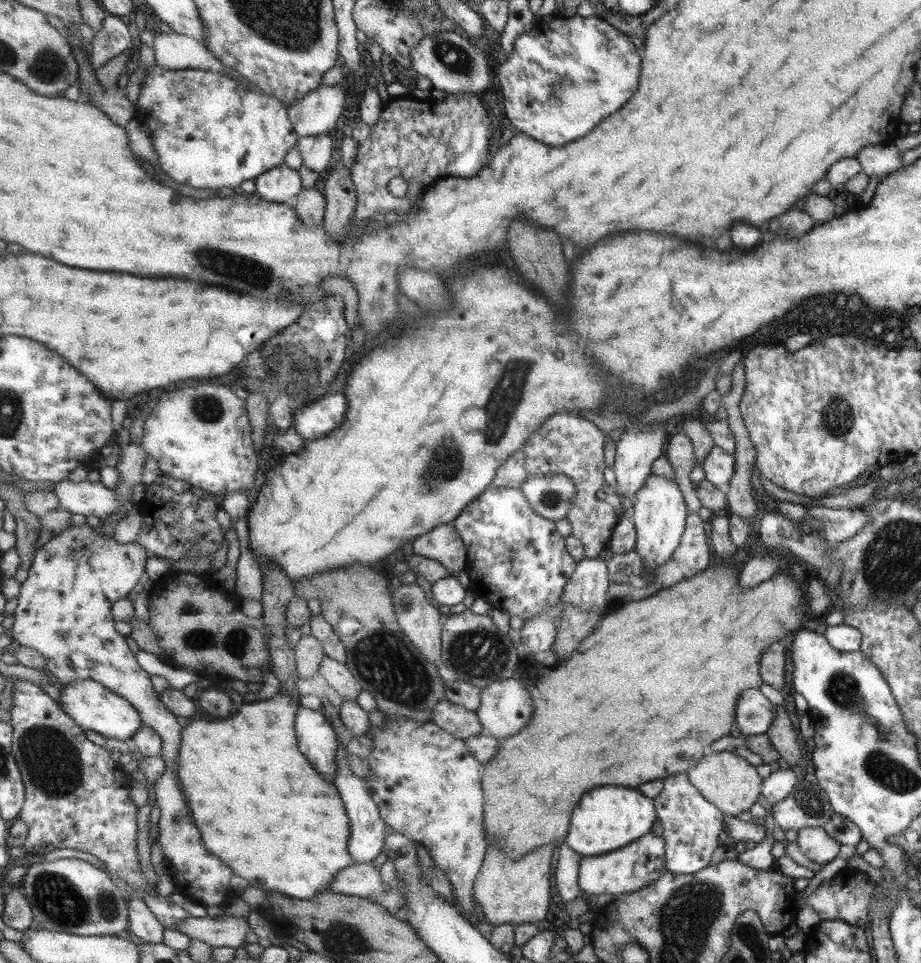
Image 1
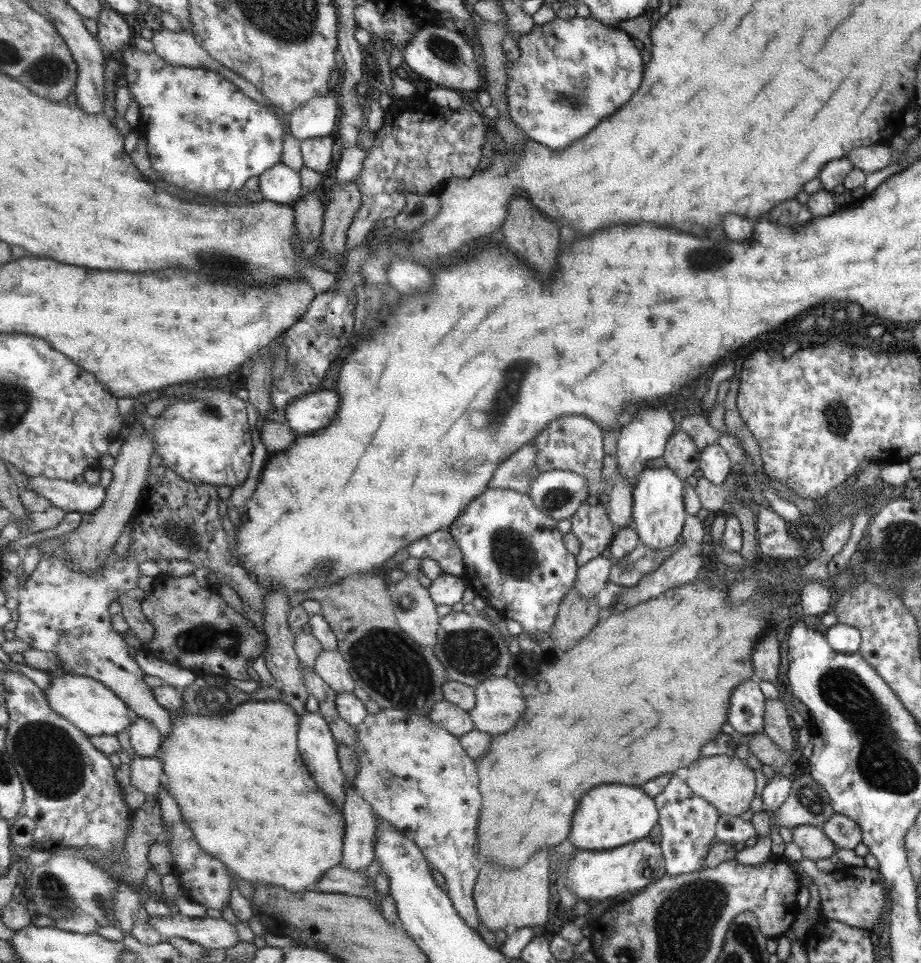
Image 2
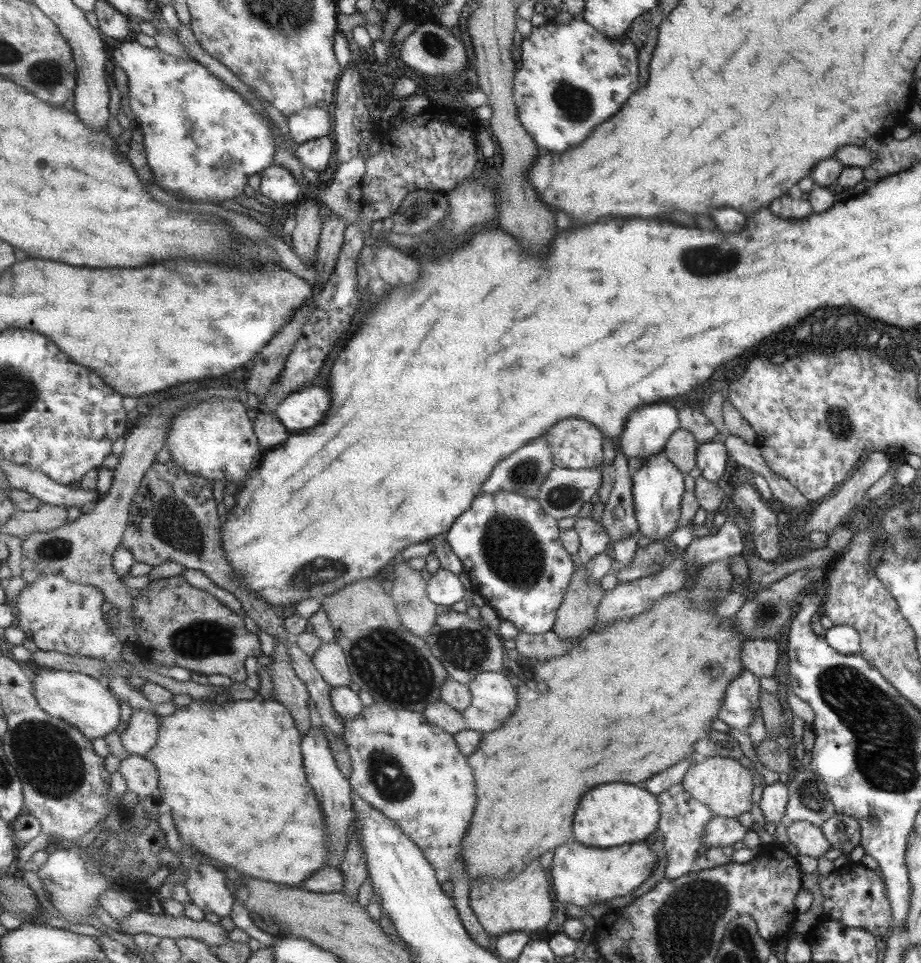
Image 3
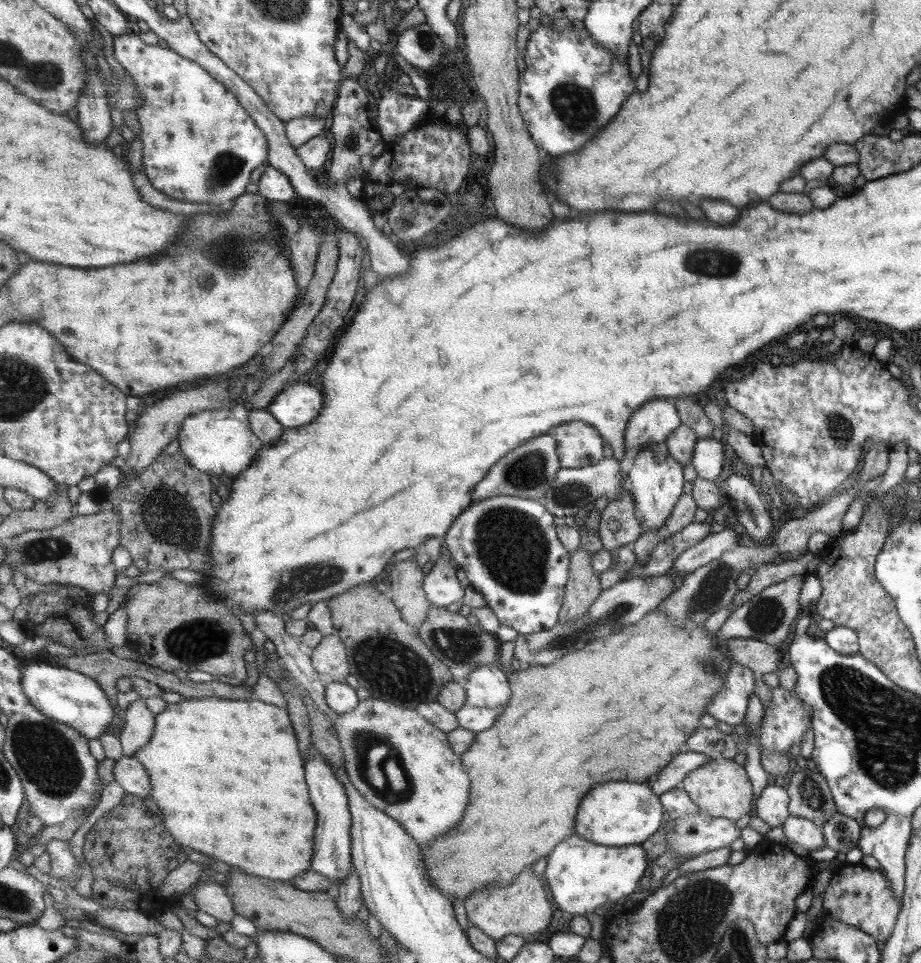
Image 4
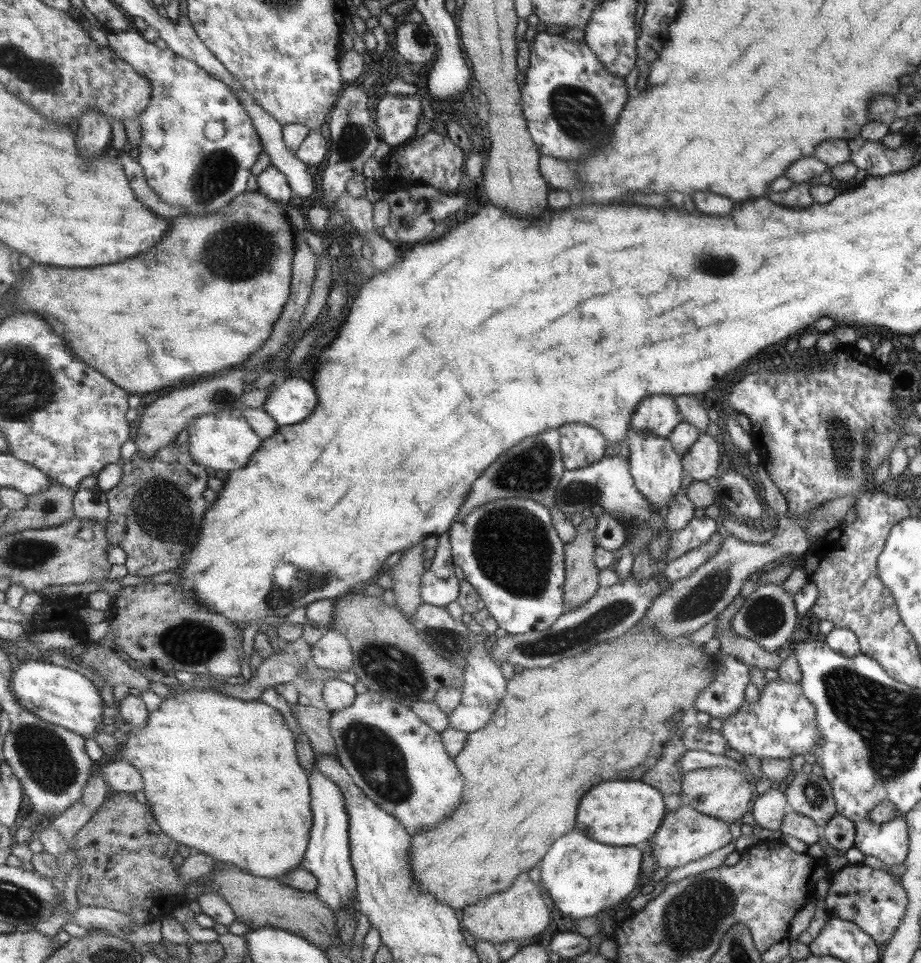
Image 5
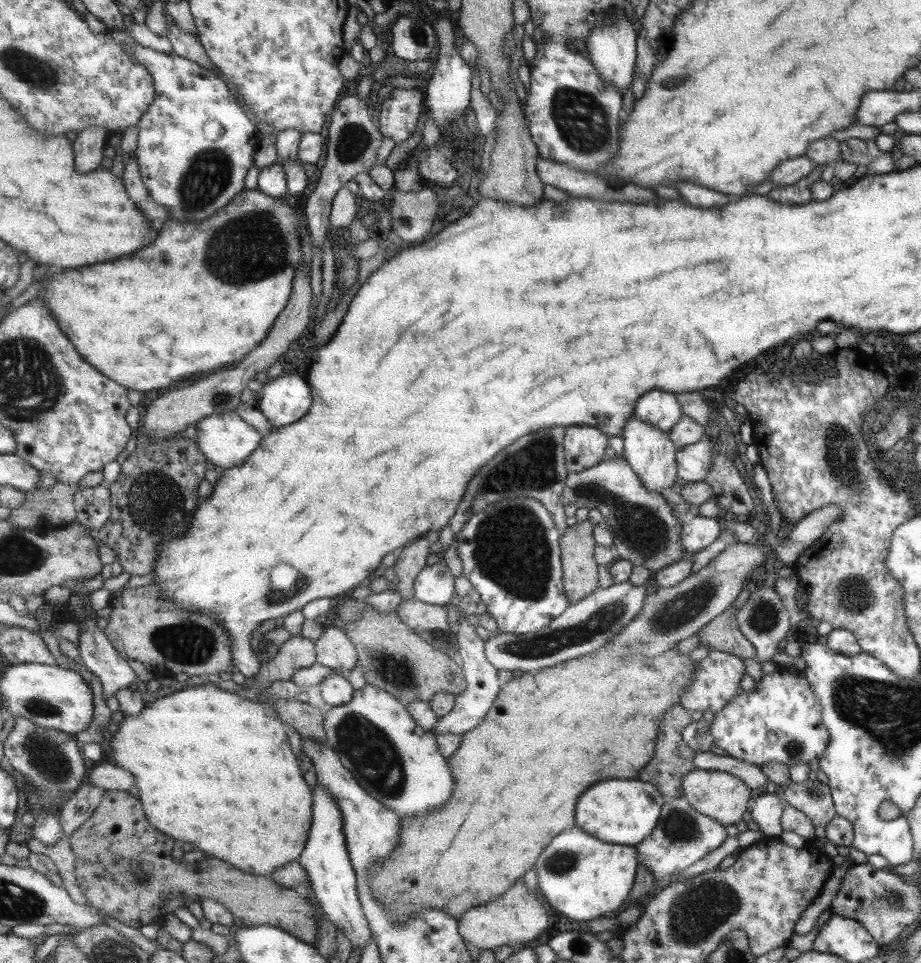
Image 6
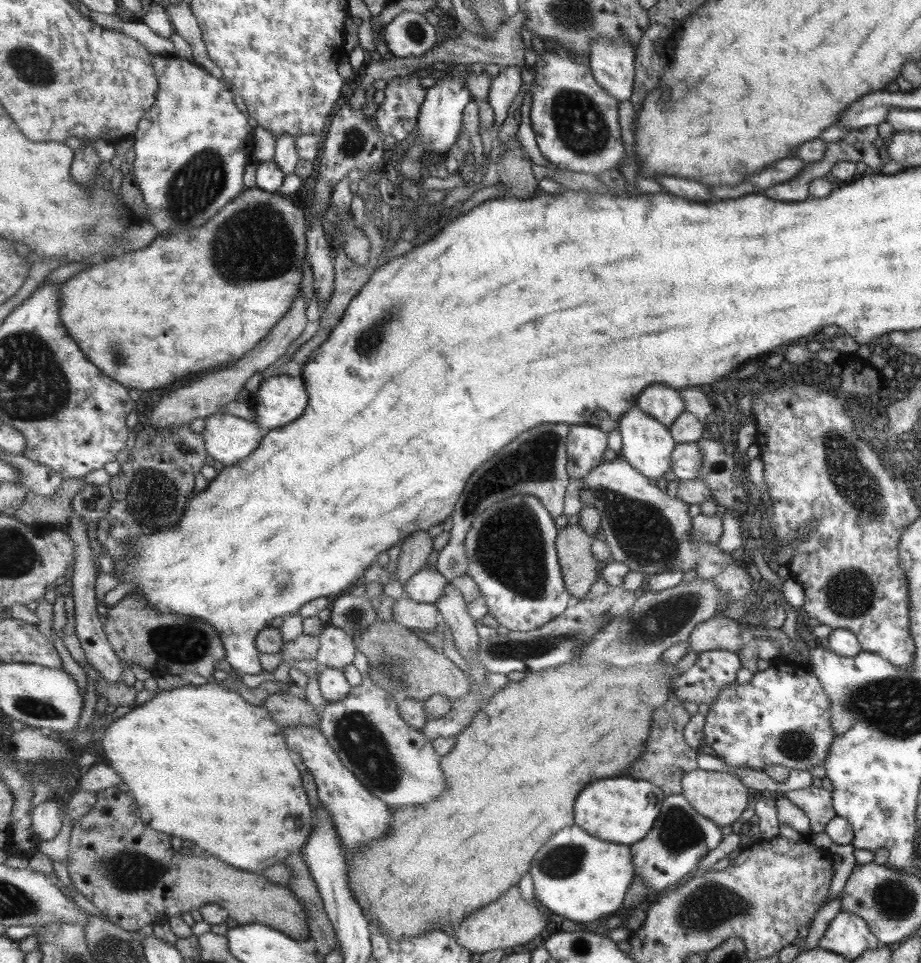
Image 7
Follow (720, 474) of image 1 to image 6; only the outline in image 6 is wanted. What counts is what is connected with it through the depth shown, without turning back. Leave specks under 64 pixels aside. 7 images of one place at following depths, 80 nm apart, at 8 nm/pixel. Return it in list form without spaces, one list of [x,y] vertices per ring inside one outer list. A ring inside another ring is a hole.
[[[703,436],[695,444],[677,450],[677,476],[685,483],[703,480],[710,470],[711,453],[716,441]]]

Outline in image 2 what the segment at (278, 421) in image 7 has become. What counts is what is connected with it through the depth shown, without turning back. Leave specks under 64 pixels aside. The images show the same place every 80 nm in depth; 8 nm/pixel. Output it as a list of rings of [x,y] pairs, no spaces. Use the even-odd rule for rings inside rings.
[[[319,389],[289,402],[286,420],[297,437],[313,436],[334,422],[338,410],[339,394],[333,390]]]

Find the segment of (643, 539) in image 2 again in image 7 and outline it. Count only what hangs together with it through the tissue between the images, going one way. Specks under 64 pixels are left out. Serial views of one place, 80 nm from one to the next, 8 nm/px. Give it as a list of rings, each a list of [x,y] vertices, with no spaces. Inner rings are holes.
[[[634,404],[618,420],[617,430],[621,435],[622,443],[620,458],[638,469],[643,476],[649,478],[650,482],[655,483],[666,470],[670,470],[670,454],[674,451],[675,441],[670,436],[667,425],[655,420],[655,417],[643,412],[637,404]]]

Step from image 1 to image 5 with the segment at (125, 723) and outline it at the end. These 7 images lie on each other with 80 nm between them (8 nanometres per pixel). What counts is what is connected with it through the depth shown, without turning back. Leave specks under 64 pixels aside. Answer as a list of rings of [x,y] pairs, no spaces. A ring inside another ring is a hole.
[[[30,659],[15,666],[10,689],[18,703],[41,720],[63,726],[67,730],[91,738],[93,732],[103,728],[103,703],[101,691],[81,672],[57,666],[47,660]]]

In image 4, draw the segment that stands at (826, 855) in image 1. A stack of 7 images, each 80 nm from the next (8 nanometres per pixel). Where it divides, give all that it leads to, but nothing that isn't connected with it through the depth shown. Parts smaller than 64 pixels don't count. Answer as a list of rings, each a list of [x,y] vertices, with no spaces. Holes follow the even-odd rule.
[[[788,815],[781,826],[785,839],[811,853],[825,846],[820,826],[802,817]]]

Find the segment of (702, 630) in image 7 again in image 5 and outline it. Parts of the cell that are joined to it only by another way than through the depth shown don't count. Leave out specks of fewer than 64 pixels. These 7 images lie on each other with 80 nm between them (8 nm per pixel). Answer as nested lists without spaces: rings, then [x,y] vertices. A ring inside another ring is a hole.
[[[737,595],[717,616],[712,638],[718,640],[719,652],[735,657],[747,666],[754,666],[761,670],[777,669],[780,658],[775,652],[765,652],[756,642],[747,640],[730,629],[730,622],[745,597]]]

